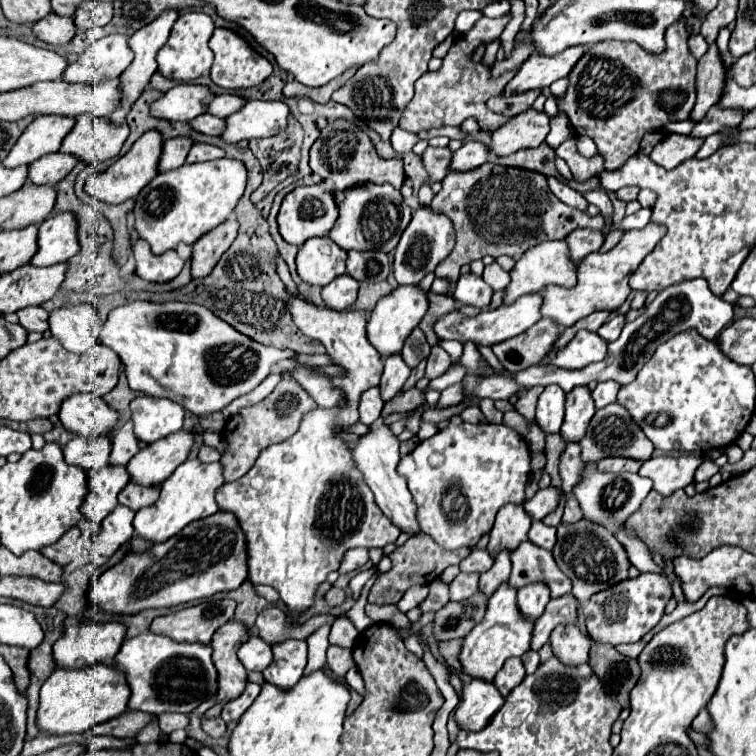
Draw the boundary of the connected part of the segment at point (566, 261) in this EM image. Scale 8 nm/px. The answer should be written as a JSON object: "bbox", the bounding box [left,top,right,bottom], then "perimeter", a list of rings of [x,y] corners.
{"bbox":[504,240,576,304],"perimeter":[[[554,240],[554,242],[544,242],[538,244],[536,248],[530,248],[524,252],[524,256],[516,262],[514,270],[510,272],[512,282],[506,288],[506,296],[504,296],[504,304],[514,302],[516,298],[524,296],[524,294],[532,294],[538,292],[542,288],[546,288],[548,284],[558,284],[564,288],[576,286],[576,262],[570,258],[568,252],[568,244],[566,240]]]}

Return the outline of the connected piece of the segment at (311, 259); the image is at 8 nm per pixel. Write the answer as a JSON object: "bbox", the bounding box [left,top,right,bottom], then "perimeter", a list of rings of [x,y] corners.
{"bbox":[296,236,346,286],"perimeter":[[[328,236],[306,240],[296,256],[298,274],[308,284],[326,286],[346,272],[346,250]]]}

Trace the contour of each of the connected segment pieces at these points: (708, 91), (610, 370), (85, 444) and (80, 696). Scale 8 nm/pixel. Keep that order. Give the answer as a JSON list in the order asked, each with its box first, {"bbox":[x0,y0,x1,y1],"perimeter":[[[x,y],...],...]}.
[{"bbox":[690,44,724,122],"perimeter":[[[712,44],[708,52],[698,60],[698,98],[690,112],[690,120],[700,122],[706,116],[706,112],[716,104],[716,96],[720,96],[720,84],[724,84],[724,70],[720,70],[720,56],[716,56],[716,44]]]},{"bbox":[504,278,734,392],"perimeter":[[[696,278],[696,280],[672,284],[666,290],[662,290],[654,298],[654,302],[650,302],[634,322],[628,322],[624,326],[620,338],[608,344],[608,354],[602,362],[588,364],[582,370],[562,370],[550,364],[538,364],[518,374],[504,372],[504,376],[512,376],[514,380],[518,380],[518,384],[524,384],[524,386],[558,384],[560,388],[564,388],[564,392],[570,392],[576,386],[588,386],[590,382],[606,382],[606,380],[614,380],[620,386],[626,386],[636,378],[640,368],[652,358],[652,354],[656,352],[656,346],[664,344],[672,336],[686,330],[696,330],[702,338],[716,340],[716,336],[722,332],[722,328],[726,328],[732,322],[732,318],[734,318],[734,308],[728,302],[724,302],[720,296],[714,296],[706,280]]]},{"bbox":[62,436,110,472],"perimeter":[[[76,436],[68,444],[64,444],[62,454],[64,454],[66,464],[84,468],[84,472],[90,472],[90,470],[96,472],[96,470],[100,470],[108,464],[110,440],[108,440],[108,436],[102,436],[102,438],[96,438],[96,440]]]},{"bbox":[38,664,130,734],"perimeter":[[[94,664],[82,670],[56,668],[40,690],[38,728],[46,734],[82,734],[94,724],[108,722],[126,712],[128,698],[130,686],[114,664]]]}]

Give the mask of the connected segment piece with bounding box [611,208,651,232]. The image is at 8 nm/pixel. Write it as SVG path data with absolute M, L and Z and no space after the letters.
M641 208L636 213L630 216L625 216L624 219L619 224L613 223L613 225L611 226L611 231L620 229L626 232L631 229L644 228L650 221L650 217L651 217L651 209Z

